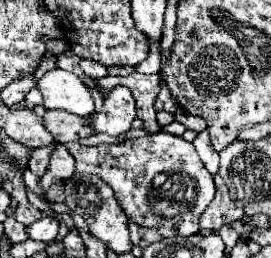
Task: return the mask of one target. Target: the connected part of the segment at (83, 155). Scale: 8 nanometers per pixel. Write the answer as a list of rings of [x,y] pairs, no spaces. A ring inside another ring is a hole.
[[[157,132],[123,144],[87,148],[79,142],[71,142],[67,148],[77,162],[75,174],[101,176],[115,190],[115,198],[129,220],[157,230],[163,238],[189,238],[199,232],[199,218],[211,204],[211,198],[215,198],[215,184],[191,142],[167,132]]]

